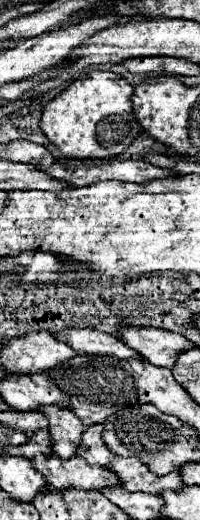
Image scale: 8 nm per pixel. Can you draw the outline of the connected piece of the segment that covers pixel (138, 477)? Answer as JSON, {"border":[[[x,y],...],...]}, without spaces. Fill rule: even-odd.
{"border":[[[119,457],[113,461],[113,465],[109,467],[111,471],[117,473],[117,477],[121,479],[123,489],[127,491],[141,491],[141,493],[149,493],[149,495],[161,495],[165,491],[173,491],[179,493],[183,489],[183,481],[181,481],[181,473],[169,473],[167,477],[155,477],[147,465],[143,465],[141,461],[135,461],[135,457]]]}

